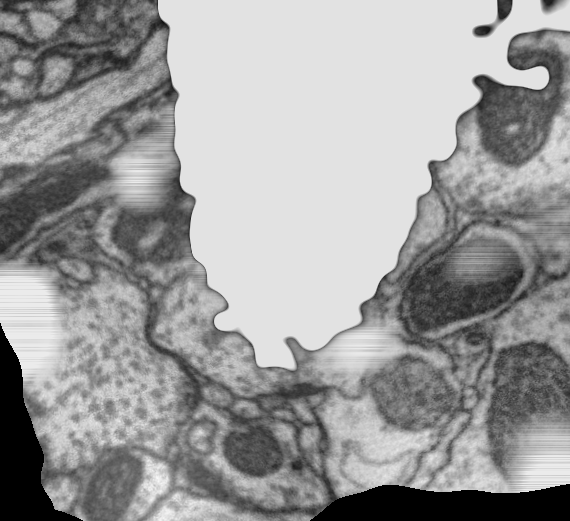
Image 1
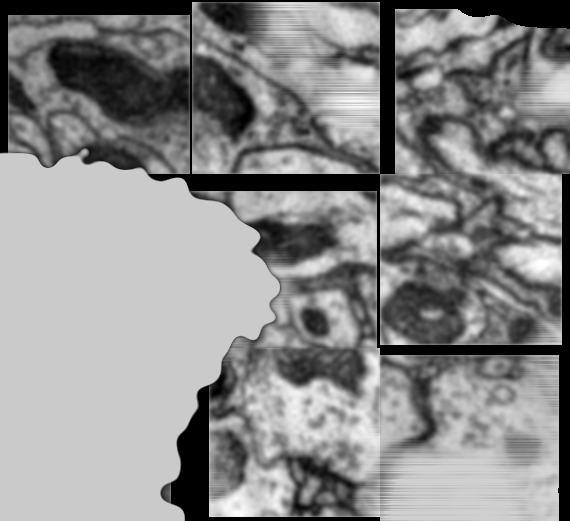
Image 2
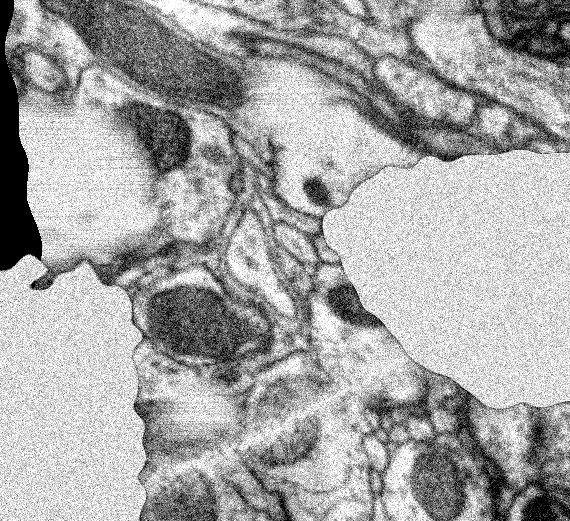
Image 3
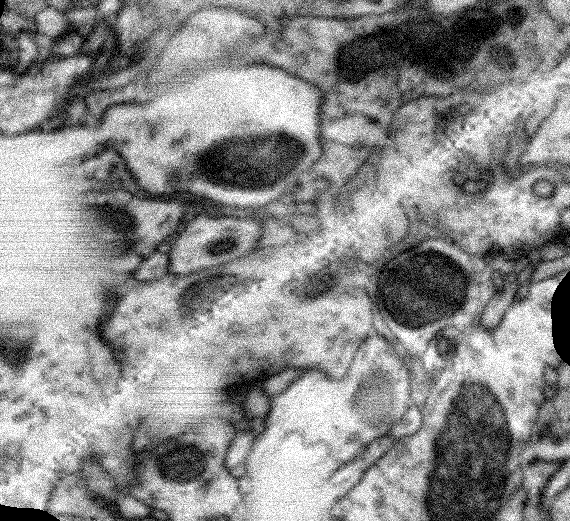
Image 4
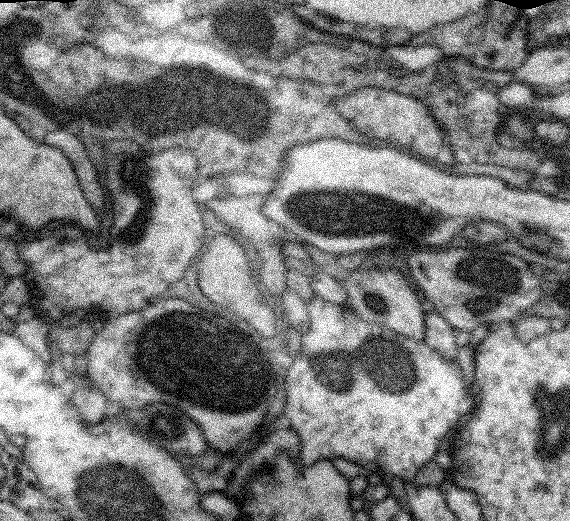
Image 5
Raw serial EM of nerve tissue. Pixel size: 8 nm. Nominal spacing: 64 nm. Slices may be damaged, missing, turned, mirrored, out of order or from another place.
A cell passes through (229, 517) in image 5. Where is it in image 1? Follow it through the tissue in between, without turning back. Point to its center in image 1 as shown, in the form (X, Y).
(470, 395)

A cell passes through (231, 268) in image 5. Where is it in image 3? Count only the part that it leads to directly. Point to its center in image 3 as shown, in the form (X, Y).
(250, 260)

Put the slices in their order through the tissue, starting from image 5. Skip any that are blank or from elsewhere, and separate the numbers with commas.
5, 4, 2, 1, 3

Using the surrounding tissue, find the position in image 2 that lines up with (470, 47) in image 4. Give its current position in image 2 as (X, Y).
(119, 98)

